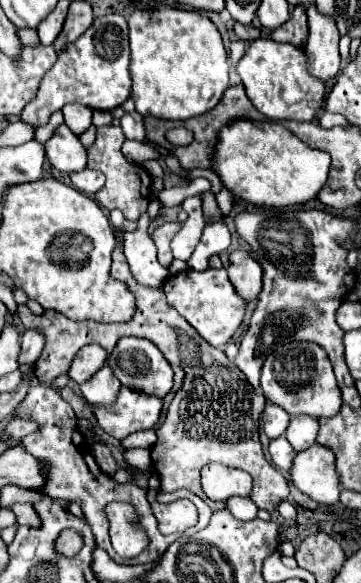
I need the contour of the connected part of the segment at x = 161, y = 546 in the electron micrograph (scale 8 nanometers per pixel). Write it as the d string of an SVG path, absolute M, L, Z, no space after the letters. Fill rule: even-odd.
M34 381L30 385L28 395L24 397L24 401L18 405L18 413L16 419L28 419L38 423L38 431L25 437L22 441L25 449L40 461L42 465L42 475L44 475L44 493L52 499L64 499L64 501L78 501L82 505L82 511L86 515L86 519L90 521L94 535L108 535L108 521L102 513L104 505L110 501L124 501L130 503L136 509L138 515L138 523L144 531L148 531L148 547L134 559L122 559L114 553L114 549L110 547L110 541L98 541L98 547L102 547L116 563L122 565L138 565L138 563L152 563L156 559L160 559L164 555L164 551L168 549L168 545L176 539L176 535L162 535L158 529L158 519L152 513L150 501L146 499L146 491L140 489L134 483L114 483L108 475L104 475L96 463L94 457L90 453L90 445L88 441L82 437L80 429L78 429L78 421L76 421L76 413L74 409L62 399L62 395L50 387L50 385L42 385L40 381Z

